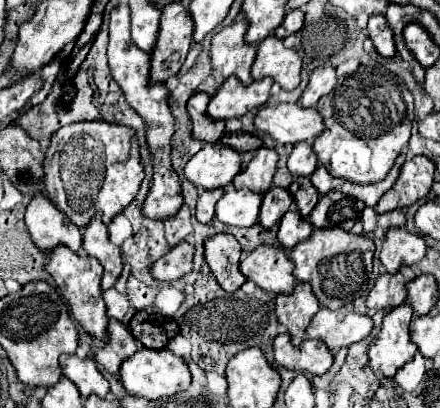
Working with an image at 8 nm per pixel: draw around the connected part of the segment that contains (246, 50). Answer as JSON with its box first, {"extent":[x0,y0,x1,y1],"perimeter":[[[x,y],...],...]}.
{"extent":[211,18,257,86],"perimeter":[[[245,18],[235,20],[231,26],[217,32],[211,40],[211,62],[223,78],[237,76],[245,86],[253,82],[251,66],[257,56],[257,46],[245,42],[249,22]]]}

